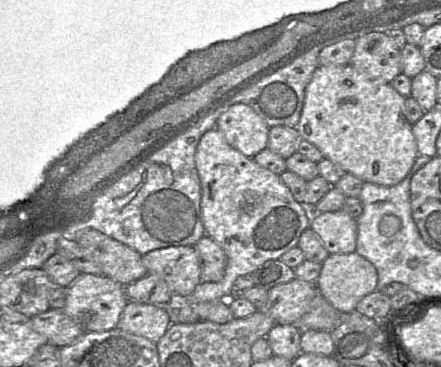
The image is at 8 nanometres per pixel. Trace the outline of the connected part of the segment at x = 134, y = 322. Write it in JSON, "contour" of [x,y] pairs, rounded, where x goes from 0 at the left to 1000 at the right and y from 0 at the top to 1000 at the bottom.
{"contour":[[[293,820],[272,861],[265,894],[356,935],[385,886],[385,842],[379,834]]]}

